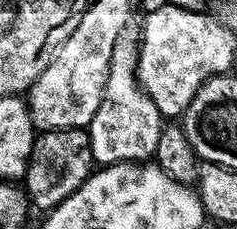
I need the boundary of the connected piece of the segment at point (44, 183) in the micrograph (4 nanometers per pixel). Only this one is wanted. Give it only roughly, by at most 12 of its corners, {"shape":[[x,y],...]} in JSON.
{"shape":[[85,129],[34,139],[29,205],[49,212],[95,169]]}

